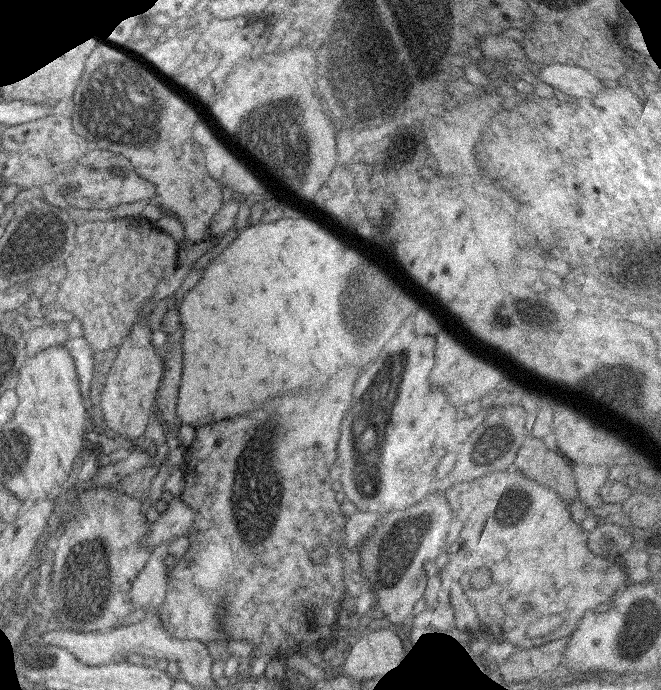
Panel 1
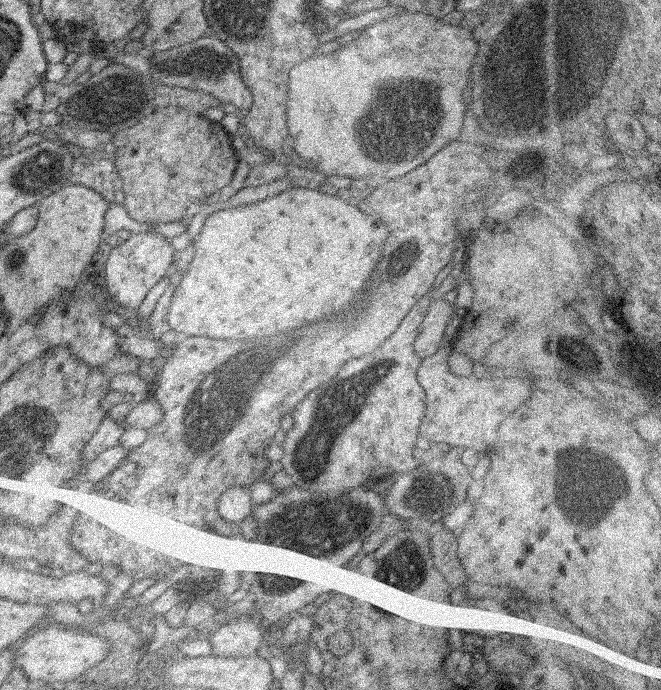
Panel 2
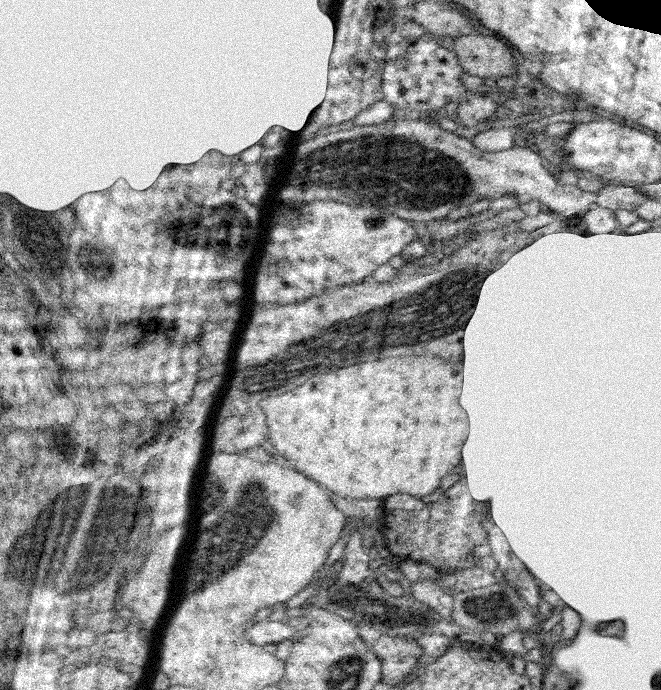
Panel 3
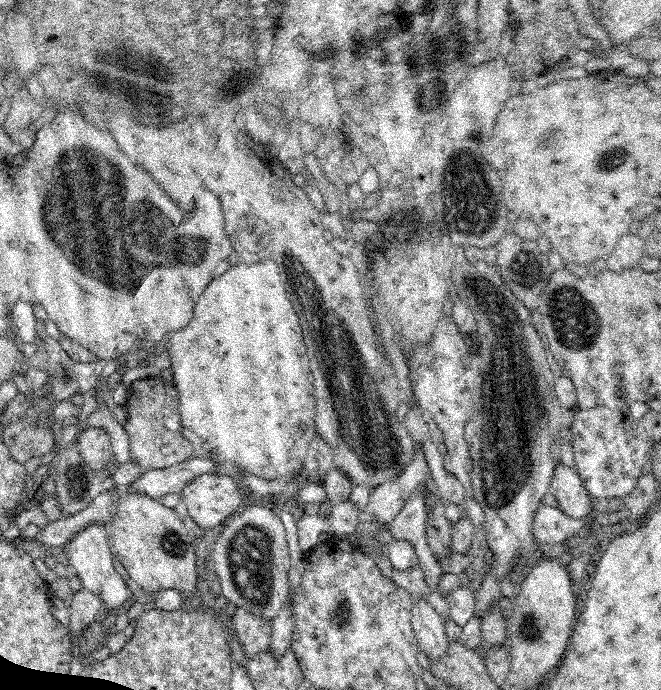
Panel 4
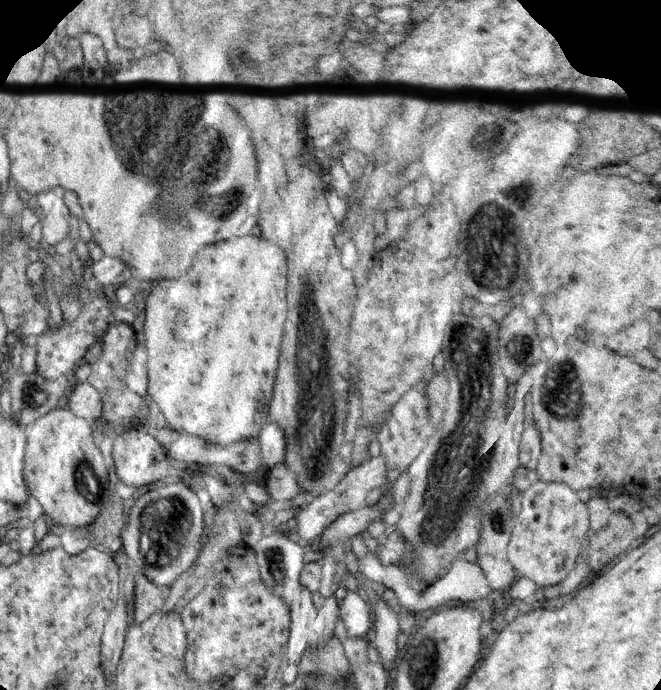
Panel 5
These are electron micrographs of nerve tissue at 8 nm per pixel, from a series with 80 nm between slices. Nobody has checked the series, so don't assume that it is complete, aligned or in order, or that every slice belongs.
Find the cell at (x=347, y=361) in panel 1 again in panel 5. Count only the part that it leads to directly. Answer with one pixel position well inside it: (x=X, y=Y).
(x=213, y=342)

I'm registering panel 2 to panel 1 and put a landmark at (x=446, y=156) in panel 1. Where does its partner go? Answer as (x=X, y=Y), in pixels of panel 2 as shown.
(x=551, y=190)

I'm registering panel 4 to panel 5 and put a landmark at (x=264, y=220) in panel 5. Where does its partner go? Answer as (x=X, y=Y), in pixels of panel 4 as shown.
(x=245, y=242)

